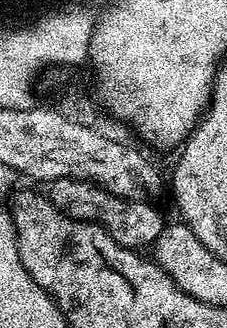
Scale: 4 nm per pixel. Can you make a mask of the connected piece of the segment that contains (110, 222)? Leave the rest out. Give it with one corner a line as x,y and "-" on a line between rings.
54,179
48,184
47,197
53,202
55,209
59,209
64,215
70,215
73,219
83,219
86,223
98,223
121,247
143,249
141,247
155,243
167,225
167,219
152,207
152,202
139,201
139,215
137,215
127,205
113,201
113,195
105,197
105,192
97,193
97,188
91,189
91,183
73,187
73,179

